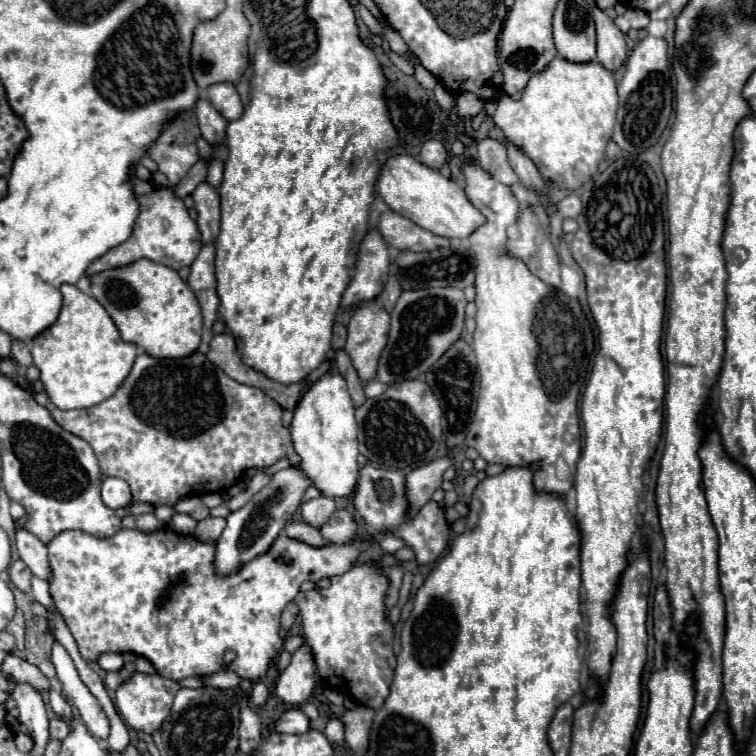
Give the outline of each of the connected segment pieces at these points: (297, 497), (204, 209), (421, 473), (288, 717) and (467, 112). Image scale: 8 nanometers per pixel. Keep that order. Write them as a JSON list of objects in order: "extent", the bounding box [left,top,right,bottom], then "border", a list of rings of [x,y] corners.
[{"extent":[215,467,309,575],"border":[[[289,467],[283,471],[277,471],[269,485],[265,485],[259,493],[255,493],[247,505],[233,511],[227,517],[227,527],[223,529],[223,535],[217,539],[217,553],[215,553],[215,571],[221,575],[237,571],[241,563],[247,563],[255,559],[257,555],[265,553],[271,543],[277,539],[281,529],[289,523],[295,509],[301,505],[303,493],[309,487],[305,479],[301,479],[301,471],[297,467]]]},{"extent":[193,183,219,243],"border":[[[201,183],[193,191],[193,201],[197,209],[197,227],[201,231],[201,241],[215,243],[219,235],[219,193],[209,183]]]},{"extent":[407,457,453,513],"border":[[[451,457],[435,459],[423,467],[417,467],[407,475],[407,499],[409,499],[409,511],[417,513],[433,495],[435,489],[443,483],[443,473],[453,465]]]},{"extent":[273,707,309,733],"border":[[[299,707],[285,711],[273,725],[273,731],[279,733],[307,733],[309,729],[309,717]]]},{"extent":[456,93,484,120],"border":[[[461,93],[456,101],[457,114],[463,120],[478,115],[484,108],[484,101],[473,93]]]}]

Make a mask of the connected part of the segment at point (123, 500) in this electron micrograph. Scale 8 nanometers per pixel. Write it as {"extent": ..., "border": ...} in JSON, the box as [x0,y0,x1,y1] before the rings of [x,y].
{"extent":[101,477,129,509],"border":[[[107,477],[101,485],[101,499],[111,509],[125,507],[129,503],[129,485],[119,477]]]}

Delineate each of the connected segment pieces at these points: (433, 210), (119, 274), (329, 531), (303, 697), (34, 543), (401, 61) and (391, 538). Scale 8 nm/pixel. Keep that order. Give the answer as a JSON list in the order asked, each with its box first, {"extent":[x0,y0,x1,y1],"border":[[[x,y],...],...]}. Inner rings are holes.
[{"extent":[377,155,485,239],"border":[[[397,155],[385,161],[377,179],[377,193],[395,213],[411,219],[419,227],[439,237],[465,239],[485,223],[481,211],[473,207],[465,191],[453,179],[443,177],[439,171],[425,167],[423,163],[417,163],[417,159],[411,155]]]},{"extent":[91,259,201,359],"border":[[[139,259],[129,267],[103,271],[91,277],[91,295],[111,315],[123,341],[135,343],[151,357],[183,359],[195,353],[201,343],[201,307],[193,291],[171,267]]]},{"extent":[319,511,357,545],"border":[[[335,511],[329,523],[325,523],[325,527],[321,527],[319,531],[327,541],[347,545],[357,537],[357,523],[349,511]]]},{"extent":[275,647,315,707],"border":[[[301,647],[293,653],[289,667],[281,673],[275,685],[275,697],[281,707],[295,707],[305,703],[315,689],[315,663],[309,647]]]},{"extent":[15,529,51,581],"border":[[[19,529],[15,535],[15,543],[19,549],[21,559],[25,565],[31,569],[33,575],[39,579],[49,581],[51,579],[51,567],[49,567],[49,555],[47,555],[47,545],[41,543],[33,533]]]},{"extent":[388,51,414,75],"border":[[[393,51],[388,52],[388,56],[391,60],[391,62],[397,66],[402,72],[404,72],[407,75],[413,75],[414,74],[414,68],[404,57],[401,57],[397,55],[396,53],[393,53]]]},{"extent":[379,535,405,553],"border":[[[383,535],[383,537],[379,539],[379,545],[381,545],[381,549],[383,549],[383,551],[393,553],[393,551],[401,549],[405,543],[403,543],[399,537],[395,537],[395,535]]]}]

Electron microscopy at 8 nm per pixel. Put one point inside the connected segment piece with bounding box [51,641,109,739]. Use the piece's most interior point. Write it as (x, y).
(75, 692)

